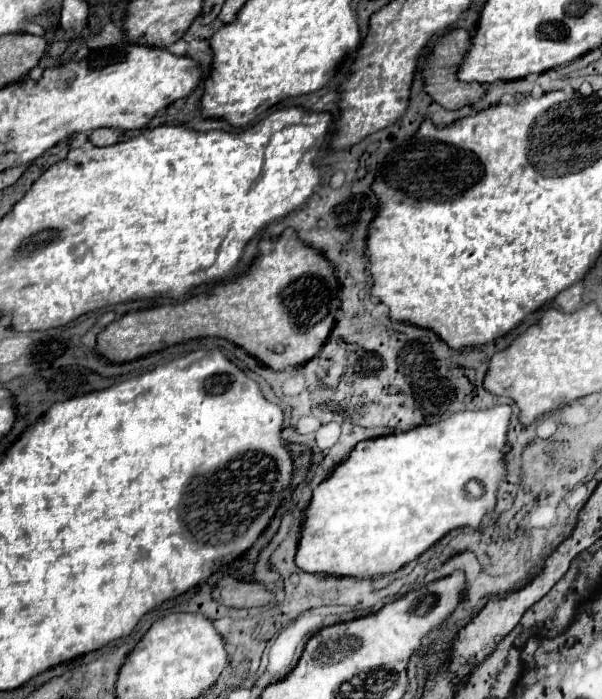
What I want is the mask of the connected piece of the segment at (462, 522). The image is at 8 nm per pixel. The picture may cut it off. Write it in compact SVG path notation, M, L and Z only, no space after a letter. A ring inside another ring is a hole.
M495 405L483 411L455 413L443 423L357 443L349 459L313 491L311 505L305 511L307 519L303 523L295 563L309 573L355 579L377 577L415 561L453 529L479 529L483 519L495 509L499 483L507 477L505 451L509 421L511 407Z

